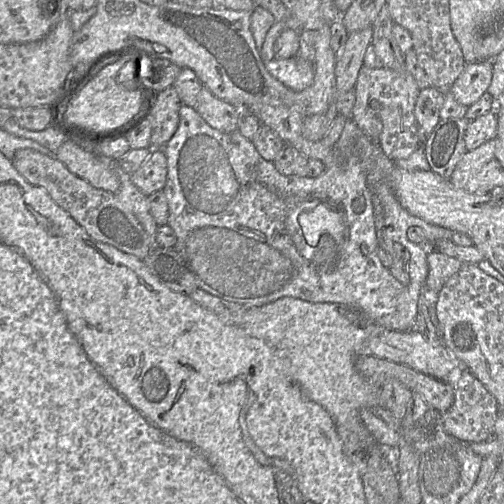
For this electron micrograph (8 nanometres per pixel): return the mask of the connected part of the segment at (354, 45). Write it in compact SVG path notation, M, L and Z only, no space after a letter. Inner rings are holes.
M372 27L348 34L344 51L336 62L335 88L336 95L353 91L358 74L364 65L364 55L371 44Z

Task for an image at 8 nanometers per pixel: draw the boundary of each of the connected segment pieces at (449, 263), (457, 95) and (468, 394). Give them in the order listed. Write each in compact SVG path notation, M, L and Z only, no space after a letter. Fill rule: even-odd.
M436 250L428 252L427 263L428 275L424 289L435 297L445 283L464 265L463 262Z
M478 61L466 64L450 91L454 99L470 107L486 93L492 79L492 61Z
M454 369L444 382L452 387L454 394L450 408L440 412L444 431L464 443L481 442L493 437L498 416L498 405L494 396L467 369Z

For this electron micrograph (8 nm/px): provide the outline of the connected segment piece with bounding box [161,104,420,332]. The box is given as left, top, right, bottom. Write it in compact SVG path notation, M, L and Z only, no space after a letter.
M182 104L179 109L178 129L161 148L167 157L168 169L166 184L162 191L167 198L169 207L167 225L172 228L177 237L177 243L173 249L184 257L188 269L196 279L198 288L246 308L262 306L282 297L293 297L311 303L340 303L363 311L384 329L398 332L416 330L420 289L411 288L411 278L409 278L410 282L407 285L399 282L392 275L390 269L381 263L377 255L379 242L374 224L372 193L367 185L364 169L351 153L353 141L359 132L361 131L353 118L346 122L338 141L334 145L341 155L341 161L325 167L318 177L288 176L281 174L272 162L264 160L253 143L238 131L220 132L212 128L194 108Z

